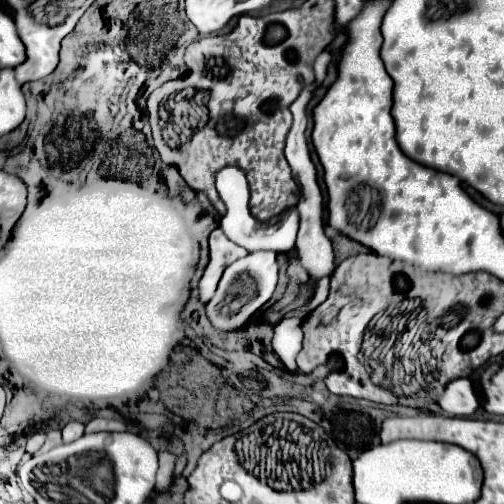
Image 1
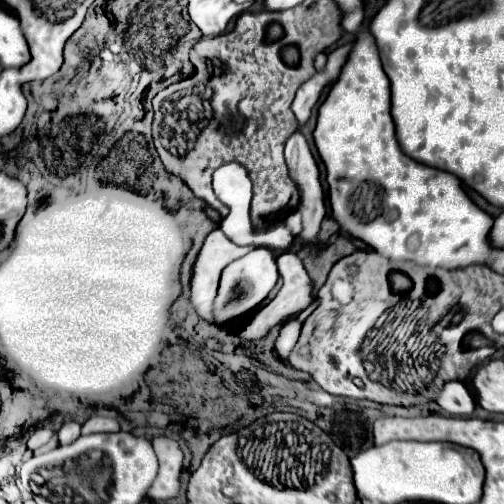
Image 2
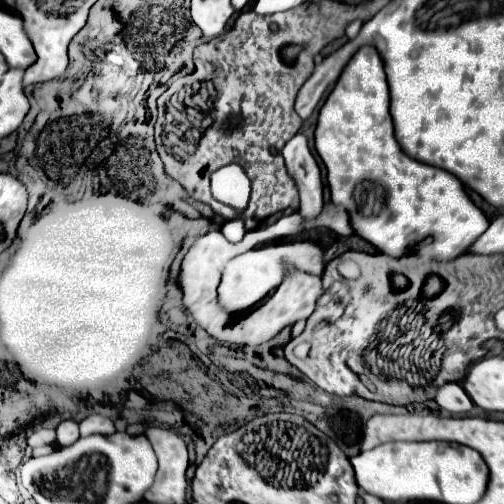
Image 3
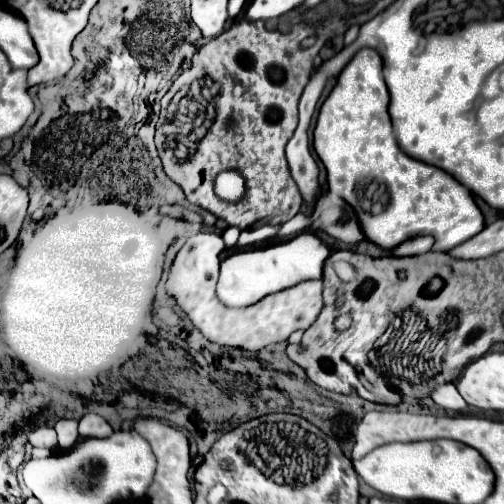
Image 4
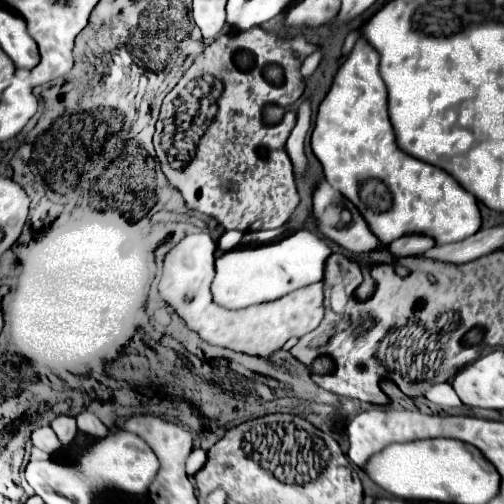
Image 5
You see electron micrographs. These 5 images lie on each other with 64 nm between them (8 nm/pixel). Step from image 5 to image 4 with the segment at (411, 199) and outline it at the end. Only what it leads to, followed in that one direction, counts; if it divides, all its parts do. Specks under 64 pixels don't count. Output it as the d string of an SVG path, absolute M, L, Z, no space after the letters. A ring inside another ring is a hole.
M362 48L360 52L356 52L356 56L340 72L338 84L324 100L314 130L314 150L326 166L330 192L340 196L354 208L364 236L368 236L370 242L388 252L410 238L426 234L434 236L436 240L432 252L450 252L452 248L460 246L460 242L466 242L484 230L480 208L472 200L472 194L456 178L406 154L400 156L402 150L394 140L392 122L388 116L388 88L382 76L382 58L372 48Z

